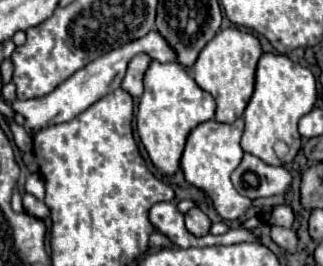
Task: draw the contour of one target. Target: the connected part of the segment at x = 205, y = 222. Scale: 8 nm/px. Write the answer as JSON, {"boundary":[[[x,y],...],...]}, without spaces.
{"boundary":[[[191,208],[187,212],[187,222],[185,222],[187,230],[195,236],[203,236],[209,232],[209,226],[211,226],[211,220],[199,210],[199,208]]]}

